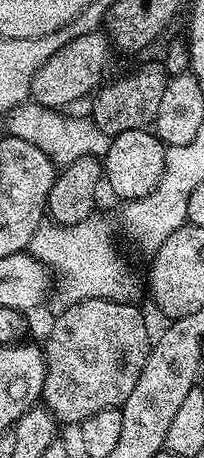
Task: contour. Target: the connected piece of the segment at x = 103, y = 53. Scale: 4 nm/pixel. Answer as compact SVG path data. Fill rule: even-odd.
M106 31L90 32L81 34L81 38L73 38L73 42L61 46L61 50L57 50L57 54L53 54L53 58L49 58L49 62L45 62L37 74L33 74L30 99L46 108L63 110L68 107L66 104L75 104L82 96L90 97L112 75L111 52L113 44Z

